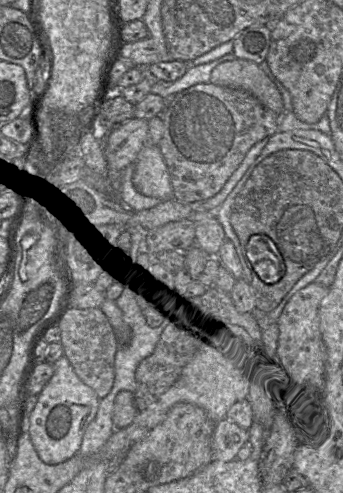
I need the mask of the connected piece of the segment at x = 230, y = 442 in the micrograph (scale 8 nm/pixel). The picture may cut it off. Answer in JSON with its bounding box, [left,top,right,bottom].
[212,417,249,461]

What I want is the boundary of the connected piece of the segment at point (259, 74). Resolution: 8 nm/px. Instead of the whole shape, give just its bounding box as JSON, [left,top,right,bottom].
[210,58,284,115]

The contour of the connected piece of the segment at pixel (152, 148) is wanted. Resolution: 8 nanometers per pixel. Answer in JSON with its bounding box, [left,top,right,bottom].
[133,144,174,200]

